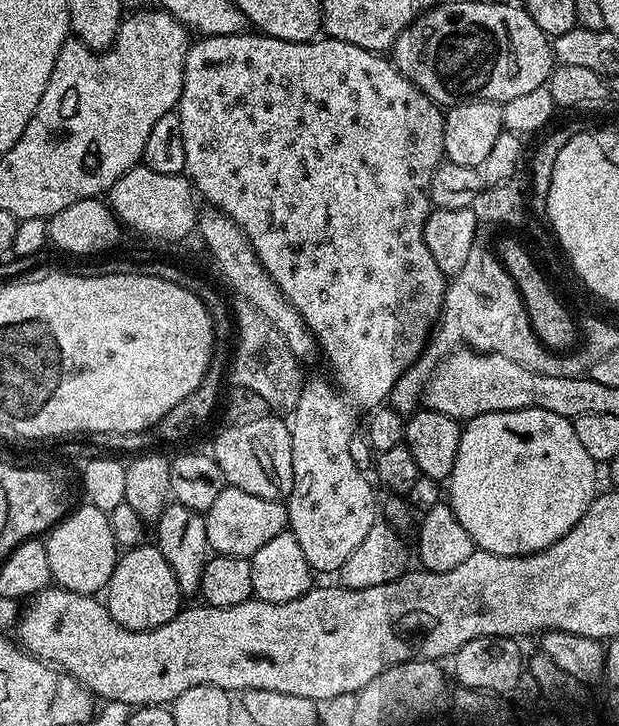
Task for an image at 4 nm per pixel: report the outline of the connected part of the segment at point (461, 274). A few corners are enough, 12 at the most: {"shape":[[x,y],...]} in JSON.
{"shape":[[473,247],[447,281],[430,348],[497,352],[532,372],[574,378],[544,346],[499,259]]}

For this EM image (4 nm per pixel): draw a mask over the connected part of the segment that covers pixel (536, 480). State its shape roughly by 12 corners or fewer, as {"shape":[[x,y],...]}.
{"shape":[[572,420],[460,429],[446,503],[481,552],[529,556],[598,495]]}

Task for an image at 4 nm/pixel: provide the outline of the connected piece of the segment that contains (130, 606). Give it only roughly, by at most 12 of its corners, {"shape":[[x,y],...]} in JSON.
{"shape":[[148,542],[108,579],[108,613],[135,632],[170,622],[182,593]]}

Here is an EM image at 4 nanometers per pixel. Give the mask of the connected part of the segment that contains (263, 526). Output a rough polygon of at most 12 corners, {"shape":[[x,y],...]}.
{"shape":[[225,486],[209,549],[251,558],[288,528],[288,505]]}

